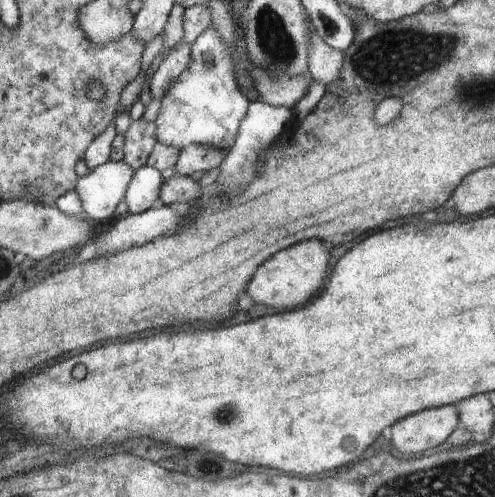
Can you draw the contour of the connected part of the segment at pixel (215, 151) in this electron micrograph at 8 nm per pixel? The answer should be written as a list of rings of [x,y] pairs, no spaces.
[[[191,144],[182,151],[175,166],[175,172],[189,177],[191,172],[205,172],[216,169],[226,158],[227,149],[209,145]]]

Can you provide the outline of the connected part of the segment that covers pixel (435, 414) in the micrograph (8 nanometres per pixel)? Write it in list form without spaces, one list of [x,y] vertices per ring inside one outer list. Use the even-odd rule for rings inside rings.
[[[445,405],[435,410],[423,410],[419,414],[407,416],[391,426],[390,444],[401,454],[425,453],[435,448],[459,426],[454,405]]]

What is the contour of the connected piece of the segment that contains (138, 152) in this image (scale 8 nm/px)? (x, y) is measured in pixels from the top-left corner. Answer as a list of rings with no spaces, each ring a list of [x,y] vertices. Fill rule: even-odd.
[[[141,120],[131,122],[125,132],[124,160],[135,170],[139,170],[148,164],[149,157],[158,141],[156,121]]]

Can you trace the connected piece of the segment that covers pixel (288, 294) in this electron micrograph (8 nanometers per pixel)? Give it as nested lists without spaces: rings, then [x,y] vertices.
[[[305,240],[273,254],[267,262],[263,262],[255,270],[251,284],[247,284],[247,294],[257,304],[275,306],[275,308],[293,308],[295,304],[303,304],[305,300],[309,300],[321,288],[325,270],[327,270],[325,248],[317,240]]]

